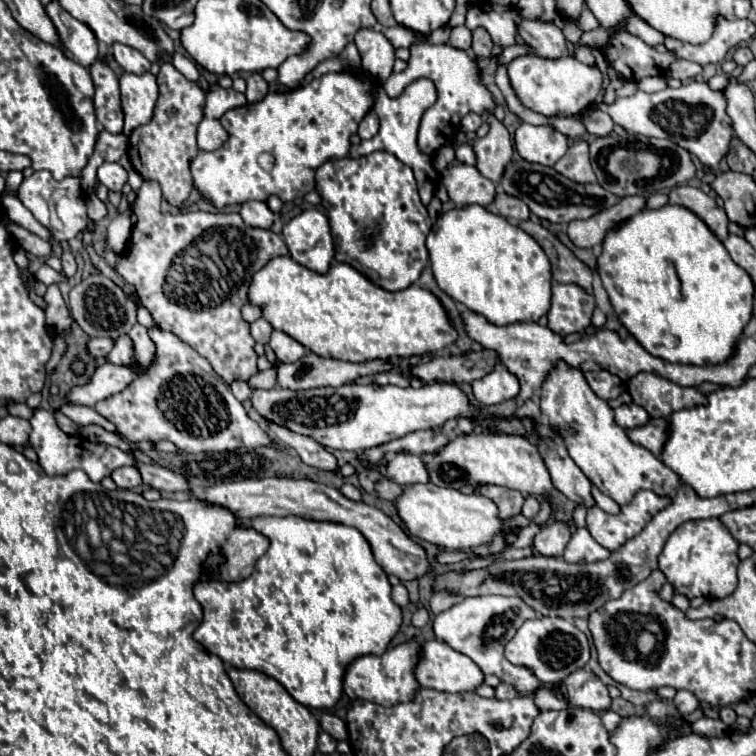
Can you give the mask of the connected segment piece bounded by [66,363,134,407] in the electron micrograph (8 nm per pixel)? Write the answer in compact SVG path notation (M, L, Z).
M104 363L84 385L74 385L66 397L66 403L94 407L98 401L120 393L134 379L134 369L122 369L118 365Z

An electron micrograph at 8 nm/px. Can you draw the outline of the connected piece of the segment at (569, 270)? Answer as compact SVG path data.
M522 221L520 227L536 239L536 243L544 249L552 263L552 277L558 283L576 283L584 289L590 289L592 293L592 271L564 245L558 241L556 235L552 235L546 227L542 227L536 221Z

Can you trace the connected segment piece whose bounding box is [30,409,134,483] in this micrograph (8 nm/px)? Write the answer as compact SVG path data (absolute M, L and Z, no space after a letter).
M32 409L30 423L32 423L30 445L38 453L38 463L44 469L46 475L64 475L64 473L68 473L72 469L82 469L90 477L90 481L100 483L114 469L124 467L124 465L134 465L134 459L128 453L124 453L124 451L120 451L116 447L110 447L110 445L104 445L104 443L92 443L92 441L88 441L88 439L84 439L80 435L66 435L58 427L52 411Z

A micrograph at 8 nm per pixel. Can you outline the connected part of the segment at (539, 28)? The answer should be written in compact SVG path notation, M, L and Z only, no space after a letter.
M522 19L518 25L518 33L538 57L560 59L566 51L566 37L554 23Z

